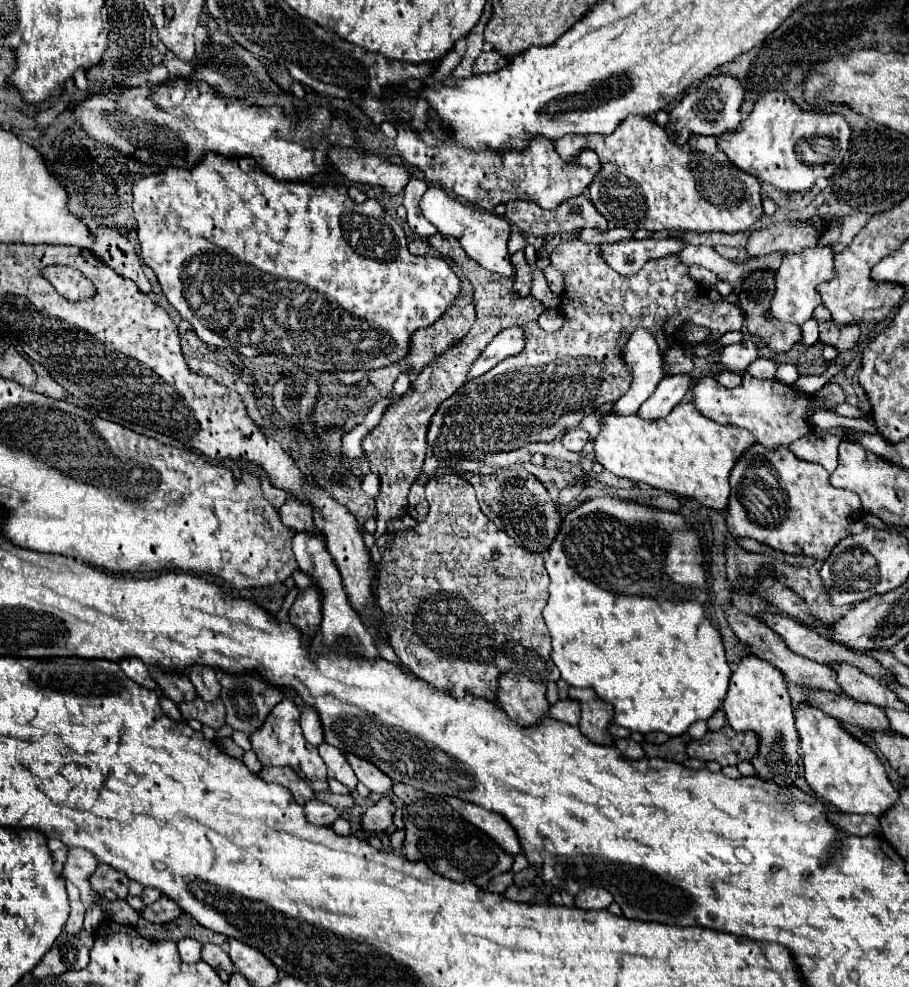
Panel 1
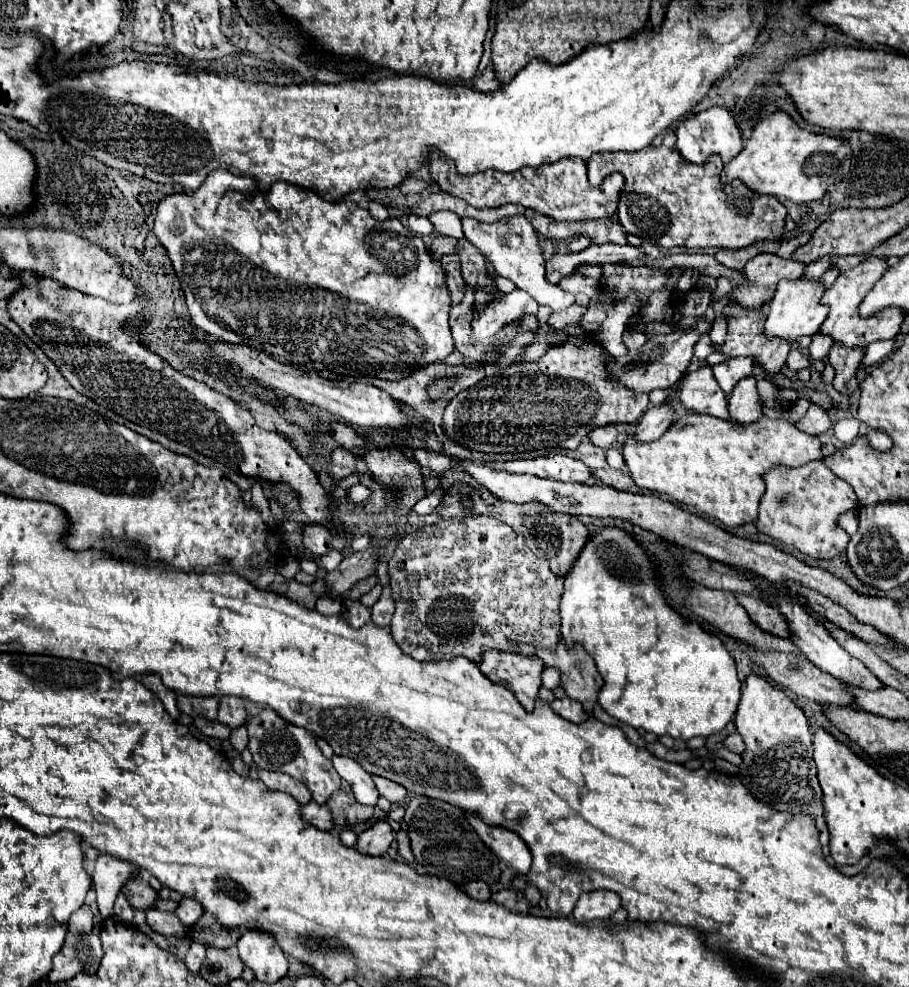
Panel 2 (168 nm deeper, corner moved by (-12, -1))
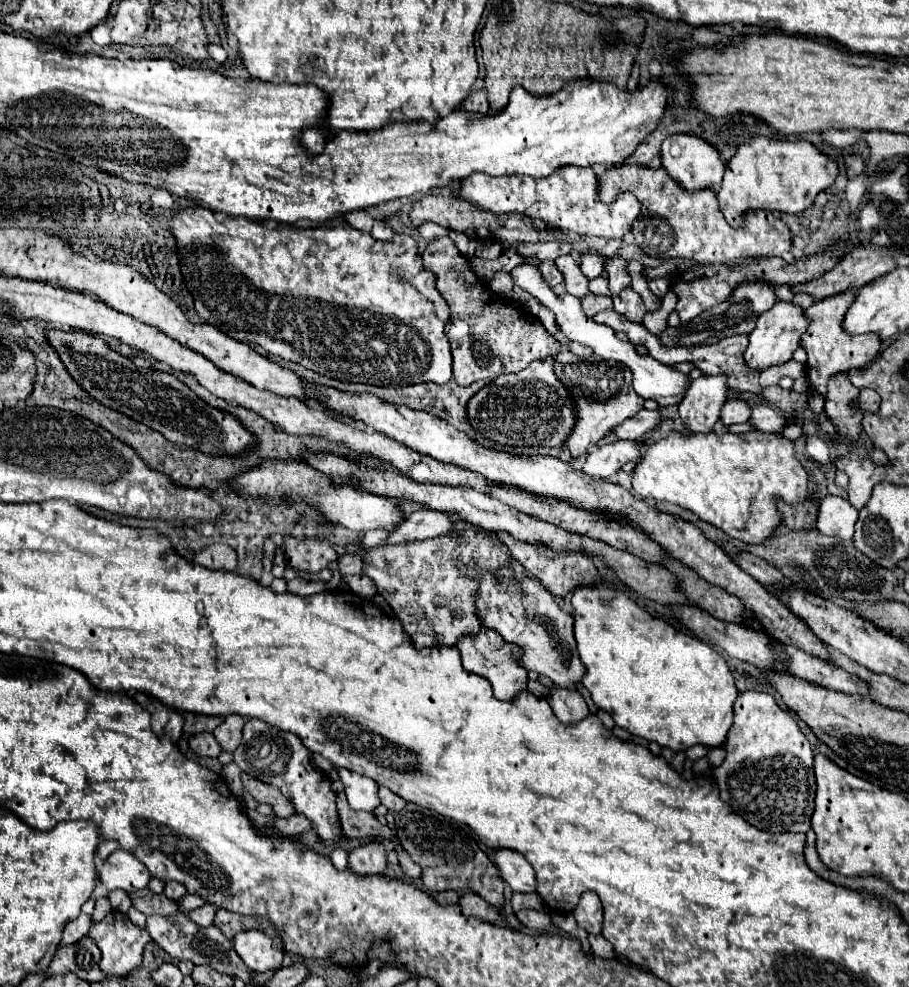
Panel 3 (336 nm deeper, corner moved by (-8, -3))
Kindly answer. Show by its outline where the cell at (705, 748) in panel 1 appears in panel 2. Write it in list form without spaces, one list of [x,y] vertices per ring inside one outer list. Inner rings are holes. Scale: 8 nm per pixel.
[[[738,733],[728,735],[728,737],[722,741],[722,745],[724,745],[726,749],[730,749],[730,751],[738,753],[738,755],[742,755],[742,751],[746,749],[746,747],[744,747],[744,741],[742,741],[742,737],[738,737]]]

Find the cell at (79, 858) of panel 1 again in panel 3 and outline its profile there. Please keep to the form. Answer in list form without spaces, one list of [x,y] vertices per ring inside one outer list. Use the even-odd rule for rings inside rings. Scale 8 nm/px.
[[[126,849],[114,851],[100,869],[100,881],[110,889],[124,889],[128,893],[146,889],[150,881],[150,871],[142,861],[134,859],[134,855]]]

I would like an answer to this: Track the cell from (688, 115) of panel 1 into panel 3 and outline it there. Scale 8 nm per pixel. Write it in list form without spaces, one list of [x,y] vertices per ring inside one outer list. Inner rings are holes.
[[[670,135],[662,143],[662,167],[670,175],[670,179],[678,181],[682,189],[686,191],[698,191],[698,189],[712,189],[718,191],[724,175],[724,161],[720,159],[718,151],[706,143],[700,137],[694,135]]]

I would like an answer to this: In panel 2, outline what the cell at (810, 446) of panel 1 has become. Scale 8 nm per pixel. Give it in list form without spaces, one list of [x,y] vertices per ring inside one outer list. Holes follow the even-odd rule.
[[[688,413],[680,419],[676,419],[668,431],[658,440],[650,443],[634,443],[634,435],[628,435],[622,447],[624,461],[628,465],[628,471],[634,479],[634,483],[642,489],[666,493],[672,497],[672,501],[682,505],[692,505],[700,513],[722,521],[728,527],[736,527],[740,523],[752,523],[758,515],[758,501],[764,493],[764,481],[762,473],[766,473],[772,465],[788,465],[788,467],[800,467],[810,461],[822,459],[822,443],[818,437],[802,433],[792,423],[784,419],[768,419],[762,415],[758,423],[750,423],[746,427],[740,427],[738,423],[722,421],[710,415],[702,413]]]

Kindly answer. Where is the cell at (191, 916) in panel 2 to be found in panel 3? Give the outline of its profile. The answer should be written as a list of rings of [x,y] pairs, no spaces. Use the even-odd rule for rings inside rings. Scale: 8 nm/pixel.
[[[204,905],[204,907],[198,907],[198,909],[188,913],[188,917],[202,927],[210,927],[214,923],[214,915],[216,915],[214,905]]]

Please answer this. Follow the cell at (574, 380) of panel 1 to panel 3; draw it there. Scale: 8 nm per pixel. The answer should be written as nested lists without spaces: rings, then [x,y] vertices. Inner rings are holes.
[[[554,357],[532,361],[516,375],[500,375],[480,389],[468,403],[468,421],[486,439],[510,447],[562,447],[570,435],[576,413],[566,387],[554,375]]]

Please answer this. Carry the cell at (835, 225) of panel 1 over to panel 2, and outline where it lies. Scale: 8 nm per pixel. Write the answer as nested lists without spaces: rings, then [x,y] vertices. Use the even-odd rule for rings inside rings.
[[[822,255],[822,257],[818,257],[814,263],[810,263],[810,265],[806,267],[804,275],[810,277],[810,279],[814,279],[814,277],[822,277],[824,271],[830,267],[830,263],[832,263],[832,257],[830,257],[830,255]]]

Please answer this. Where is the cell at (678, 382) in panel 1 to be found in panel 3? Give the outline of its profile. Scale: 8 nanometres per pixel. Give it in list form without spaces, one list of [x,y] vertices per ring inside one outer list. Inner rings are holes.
[[[616,441],[600,447],[592,447],[582,465],[582,473],[594,479],[608,479],[620,471],[626,461],[640,459],[640,449],[634,441]]]

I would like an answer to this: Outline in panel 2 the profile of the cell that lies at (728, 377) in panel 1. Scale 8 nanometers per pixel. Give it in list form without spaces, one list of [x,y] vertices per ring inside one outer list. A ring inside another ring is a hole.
[[[740,379],[730,395],[730,415],[738,423],[754,423],[762,415],[762,405],[756,389],[756,379]]]

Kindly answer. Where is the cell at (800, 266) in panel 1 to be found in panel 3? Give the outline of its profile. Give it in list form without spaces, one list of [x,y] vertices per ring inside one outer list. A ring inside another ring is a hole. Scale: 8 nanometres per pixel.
[[[778,301],[772,309],[762,313],[756,321],[754,331],[748,335],[748,349],[744,351],[744,361],[750,363],[752,369],[764,371],[774,365],[782,365],[788,359],[792,359],[794,349],[800,345],[800,335],[806,331],[808,319],[804,317],[804,311],[792,303]]]

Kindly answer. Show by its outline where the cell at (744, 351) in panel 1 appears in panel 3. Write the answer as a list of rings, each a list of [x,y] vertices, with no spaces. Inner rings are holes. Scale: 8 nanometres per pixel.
[[[698,377],[692,381],[686,397],[678,405],[682,423],[690,433],[710,433],[720,417],[720,407],[726,401],[726,377]]]

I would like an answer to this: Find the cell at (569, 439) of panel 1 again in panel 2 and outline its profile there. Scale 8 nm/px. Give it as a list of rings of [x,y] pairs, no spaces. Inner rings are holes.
[[[616,425],[612,427],[596,427],[594,431],[590,431],[588,439],[596,445],[596,447],[610,447],[618,437],[618,431],[616,431]]]

